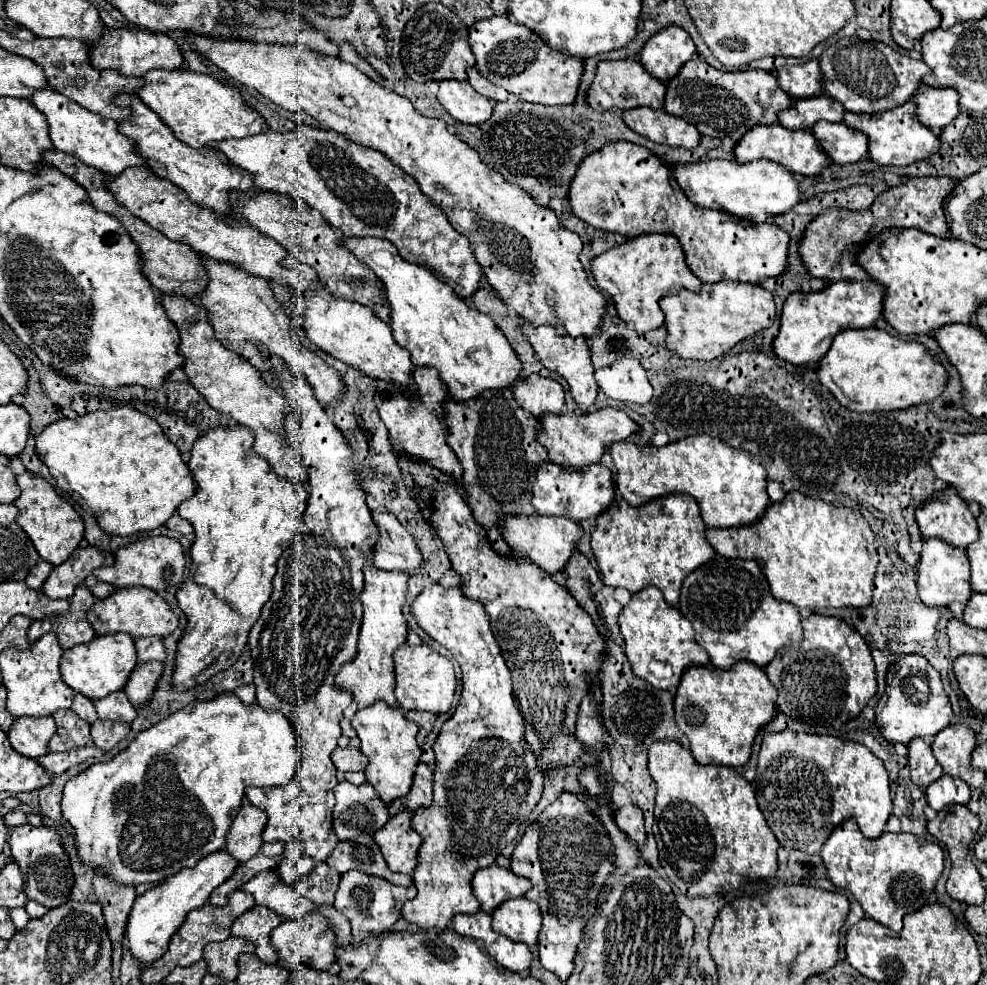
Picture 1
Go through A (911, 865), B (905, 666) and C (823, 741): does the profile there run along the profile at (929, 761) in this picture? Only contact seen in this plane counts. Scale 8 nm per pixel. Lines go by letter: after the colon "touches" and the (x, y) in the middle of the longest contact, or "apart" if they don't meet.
A: apart
B: touches (920, 738)
C: apart

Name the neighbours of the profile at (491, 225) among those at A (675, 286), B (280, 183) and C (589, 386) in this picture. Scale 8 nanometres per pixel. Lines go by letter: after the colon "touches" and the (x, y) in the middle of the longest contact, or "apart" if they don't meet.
A: touches (603, 293)
B: touches (420, 191)
C: touches (554, 326)

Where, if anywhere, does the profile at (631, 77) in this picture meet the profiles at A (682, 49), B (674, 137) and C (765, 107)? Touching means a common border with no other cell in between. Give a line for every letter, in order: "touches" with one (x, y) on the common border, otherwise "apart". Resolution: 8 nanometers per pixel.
A: touches (649, 72)
B: touches (643, 106)
C: touches (664, 97)

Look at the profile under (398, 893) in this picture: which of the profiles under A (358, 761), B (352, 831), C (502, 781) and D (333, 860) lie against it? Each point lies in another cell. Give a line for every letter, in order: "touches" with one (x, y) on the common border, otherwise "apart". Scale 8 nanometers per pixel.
A: apart
B: apart
C: touches (409, 899)
D: touches (377, 876)

